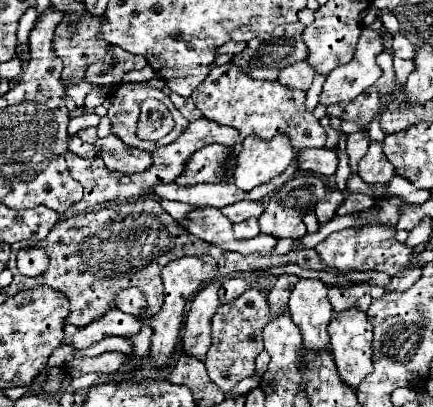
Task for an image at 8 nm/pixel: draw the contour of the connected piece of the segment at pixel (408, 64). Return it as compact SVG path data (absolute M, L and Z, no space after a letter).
M395 57L395 75L397 75L397 81L399 85L403 85L407 81L407 75L415 69L413 61L405 61L405 59L397 59Z

